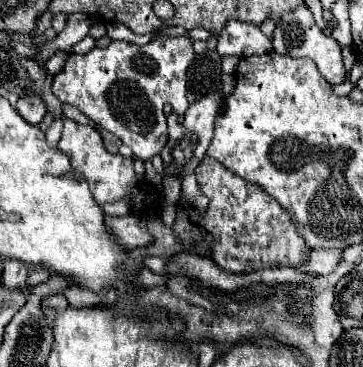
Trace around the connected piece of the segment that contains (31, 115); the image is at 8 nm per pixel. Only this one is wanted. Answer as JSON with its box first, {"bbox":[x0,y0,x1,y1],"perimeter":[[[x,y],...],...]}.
{"bbox":[16,94,46,126],"perimeter":[[[26,94],[26,96],[22,96],[22,98],[18,100],[16,110],[20,112],[20,116],[22,116],[28,124],[38,126],[38,124],[42,122],[44,114],[46,114],[46,104],[44,104],[44,100],[42,100],[40,96],[36,96],[36,94]]]}

